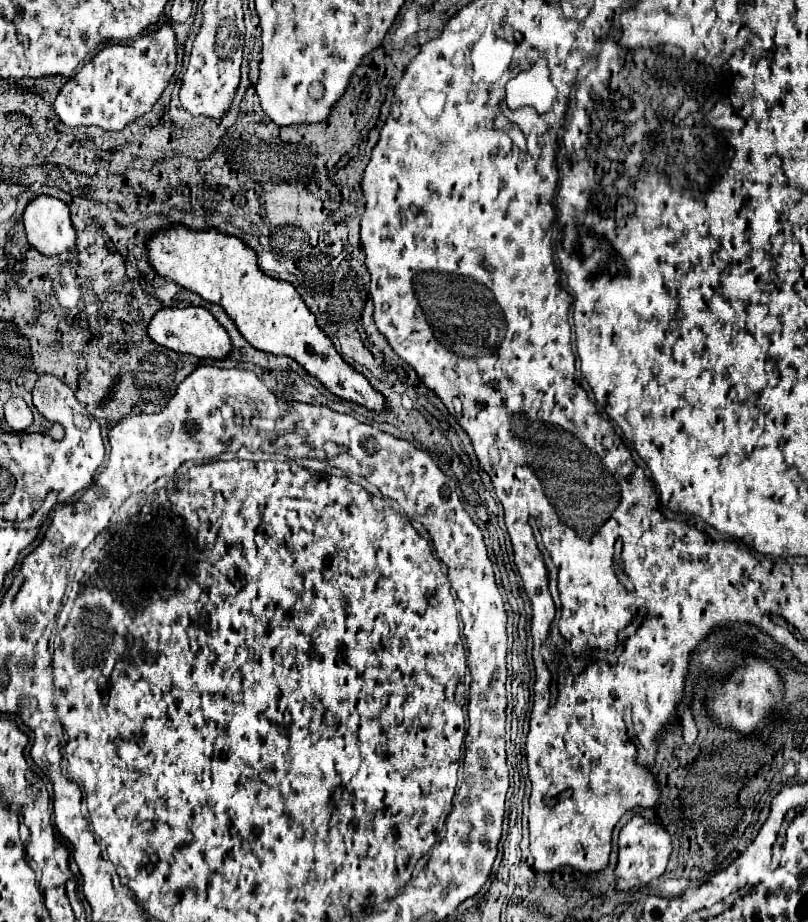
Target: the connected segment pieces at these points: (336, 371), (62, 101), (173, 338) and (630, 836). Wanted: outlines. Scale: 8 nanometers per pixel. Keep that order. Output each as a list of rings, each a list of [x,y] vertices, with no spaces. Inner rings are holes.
[[[174,223],[150,233],[144,247],[148,263],[160,277],[200,295],[204,301],[222,305],[222,309],[252,347],[270,355],[284,355],[294,359],[330,393],[350,403],[376,413],[388,411],[386,397],[380,395],[364,375],[354,371],[338,355],[334,343],[316,325],[314,313],[306,307],[294,285],[264,275],[258,267],[256,253],[244,241],[220,233],[218,229],[192,231]]]
[[[164,23],[158,31],[144,35],[130,45],[108,45],[74,77],[70,77],[58,97],[54,111],[66,125],[98,125],[106,131],[120,131],[130,121],[152,109],[176,67],[176,35]]]
[[[188,307],[188,309],[162,309],[154,315],[148,325],[150,337],[176,353],[190,353],[200,359],[226,359],[232,353],[232,341],[226,329],[212,319],[212,313],[204,307]]]
[[[642,815],[632,817],[626,823],[626,827],[622,827],[620,839],[618,839],[618,863],[614,869],[616,889],[630,891],[634,887],[642,887],[642,885],[648,885],[650,881],[658,879],[666,871],[670,853],[672,853],[672,837],[660,823],[648,821]]]

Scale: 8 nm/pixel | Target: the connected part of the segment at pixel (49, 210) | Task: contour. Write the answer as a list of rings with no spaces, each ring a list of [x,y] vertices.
[[[40,195],[26,205],[22,217],[28,243],[42,255],[70,253],[70,257],[76,257],[76,233],[70,221],[70,209],[64,201]]]

